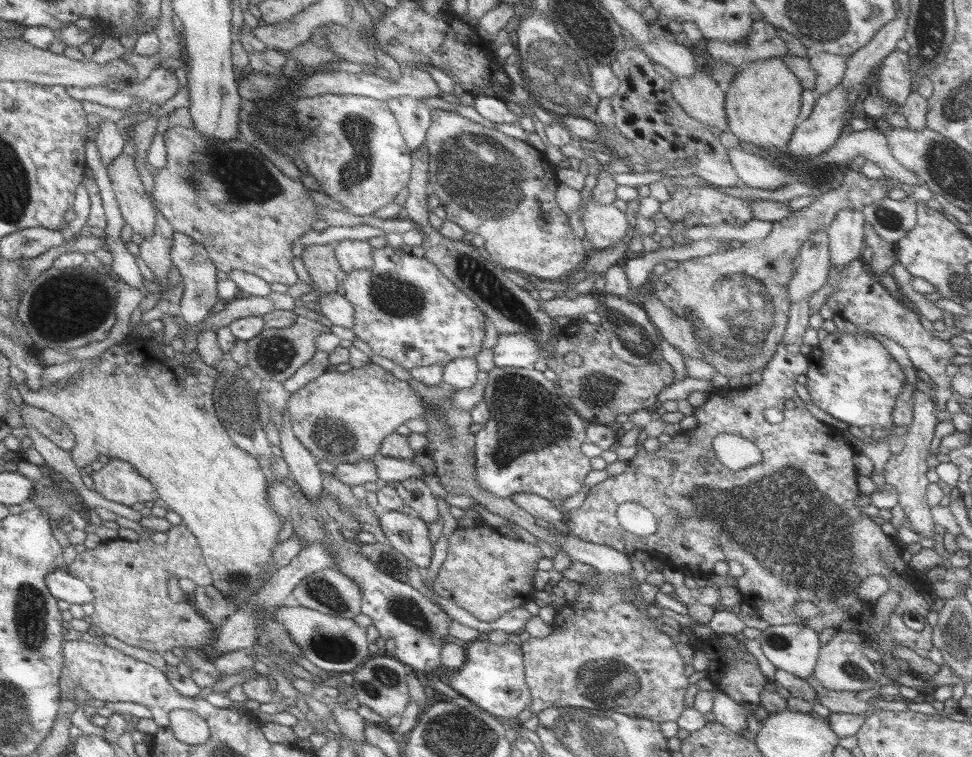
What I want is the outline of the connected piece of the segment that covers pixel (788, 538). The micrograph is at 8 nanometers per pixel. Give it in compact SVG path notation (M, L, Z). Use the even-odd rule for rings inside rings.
M780 342L777 346L776 352L773 354L773 357L770 359L770 362L763 368L761 371L762 378L760 382L753 383L751 387L747 389L739 390L732 388L730 386L725 386L720 389L713 390L706 400L702 403L701 407L698 407L694 411L694 418L698 420L698 426L694 430L686 430L686 438L684 438L684 432L682 432L682 438L677 434L672 440L668 443L660 445L660 448L656 452L646 452L642 448L638 449L635 457L628 462L628 466L624 472L621 474L616 474L615 476L609 476L604 481L597 483L592 488L590 488L586 499L583 504L575 509L568 510L563 512L565 516L565 523L569 528L569 532L574 536L588 542L602 544L610 548L614 548L622 553L627 555L633 554L637 550L641 549L644 552L647 552L650 555L651 560L660 560L668 570L681 570L690 575L704 575L707 576L712 573L712 568L718 560L724 560L724 562L740 562L742 566L746 569L746 572L743 576L738 578L737 589L743 594L743 602L749 604L758 611L758 616L763 618L770 626L781 626L782 624L804 624L808 628L812 628L816 634L820 634L822 630L826 628L834 628L839 630L848 630L848 632L858 632L858 634L867 638L874 633L874 630L871 628L872 620L876 616L874 611L874 604L862 603L857 599L855 590L859 586L860 582L868 578L869 576L884 576L890 582L889 588L898 591L901 594L900 602L896 605L894 612L891 615L891 618L888 619L888 627L885 631L877 635L876 642L882 650L887 654L887 656L893 659L893 663L896 663L898 669L900 669L900 674L912 675L912 669L894 657L894 646L904 646L904 648L910 648L912 652L916 652L918 656L926 658L929 655L930 650L932 649L931 643L931 626L928 622L925 622L924 628L922 630L910 630L907 628L902 620L902 616L906 610L910 612L915 612L916 614L925 617L928 615L930 610L928 602L922 596L926 589L926 586L930 587L930 583L926 580L920 580L917 576L914 576L913 571L906 566L904 560L901 557L903 548L899 545L897 539L888 534L885 534L884 531L880 528L880 525L874 523L872 517L869 517L863 513L862 508L854 505L854 500L858 499L860 496L860 491L858 490L858 483L856 483L857 469L854 466L852 458L856 449L851 445L850 442L844 440L843 432L838 431L831 426L822 424L822 421L816 419L806 409L804 405L805 402L798 396L796 389L794 389L794 384L796 384L797 376L800 374L807 373L807 355L802 355L802 353L793 354L788 351L786 347L787 344ZM766 408L777 408L780 412L783 412L784 419L780 424L770 424L762 415L764 409ZM720 434L734 434L740 436L750 442L753 442L762 453L762 460L758 464L749 466L747 469L742 469L739 471L730 471L729 468L724 467L721 462L714 456L713 452L713 441L716 436ZM704 457L708 464L710 464L709 470L698 470L697 462ZM623 502L637 502L642 506L645 506L648 510L652 511L652 514L656 517L657 520L657 529L654 534L650 536L645 536L643 538L638 538L636 535L631 535L628 532L623 532L620 526L620 523L616 522L616 510L617 506L620 506ZM808 600L820 608L822 612L821 616L811 617L809 619L801 618L793 612L792 606L796 606L798 602Z

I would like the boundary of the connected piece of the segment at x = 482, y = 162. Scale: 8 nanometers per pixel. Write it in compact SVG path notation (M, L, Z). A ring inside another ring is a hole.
M433 109L433 111L434 122L426 142L426 146L430 148L431 152L431 190L432 194L438 194L438 196L442 198L442 204L447 211L448 220L456 222L468 233L472 232L475 235L480 235L485 242L484 250L488 251L488 256L491 256L491 259L502 268L507 268L510 271L518 270L518 272L524 272L524 274L535 276L541 281L564 280L567 278L567 275L575 272L578 266L588 257L589 252L584 249L582 241L572 232L569 216L566 216L566 214L558 208L558 204L556 204L555 195L560 183L556 177L557 170L548 162L546 155L542 154L542 152L538 152L538 150L534 150L526 141L505 136L502 132L498 132L498 130L494 128L480 125L480 123L466 118L456 111L442 109Z

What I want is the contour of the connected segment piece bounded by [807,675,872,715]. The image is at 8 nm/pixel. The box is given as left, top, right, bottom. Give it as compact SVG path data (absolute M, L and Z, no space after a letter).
M813 675L807 679L818 696L818 703L831 713L862 714L872 707L869 700L860 700L856 692L834 692L822 688Z

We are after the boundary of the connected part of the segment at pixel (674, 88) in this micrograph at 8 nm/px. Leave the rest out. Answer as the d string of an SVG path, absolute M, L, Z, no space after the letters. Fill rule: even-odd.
M704 69L692 76L676 76L669 87L672 96L688 116L706 127L718 128L721 133L729 131L725 92Z

